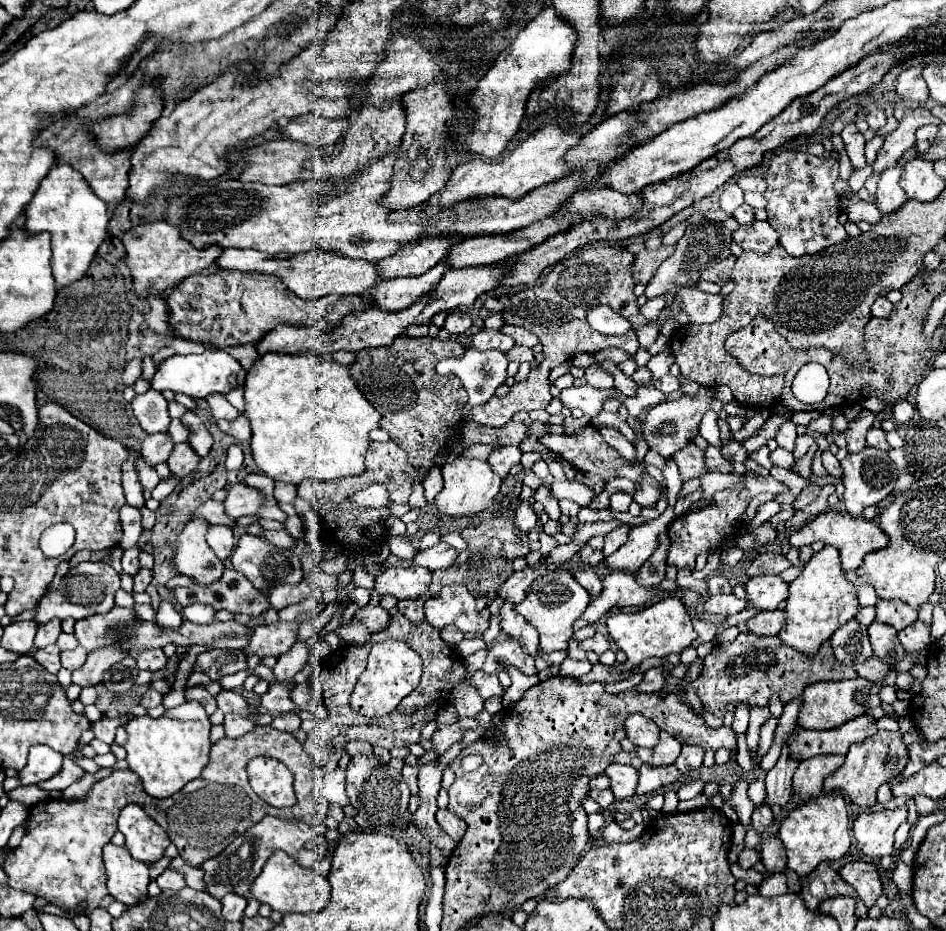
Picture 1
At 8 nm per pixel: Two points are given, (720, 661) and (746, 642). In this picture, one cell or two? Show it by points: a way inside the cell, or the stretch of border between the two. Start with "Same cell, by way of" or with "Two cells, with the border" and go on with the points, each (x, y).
Same cell, by way of (740, 648)

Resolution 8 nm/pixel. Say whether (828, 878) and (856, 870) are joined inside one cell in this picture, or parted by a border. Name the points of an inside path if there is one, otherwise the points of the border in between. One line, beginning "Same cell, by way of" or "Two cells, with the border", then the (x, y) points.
Two cells, with the border (838, 871), (843, 881), (854, 887), (857, 895), (865, 902), (865, 905), (870, 907)

